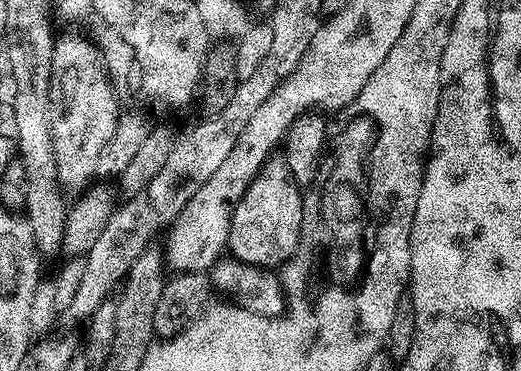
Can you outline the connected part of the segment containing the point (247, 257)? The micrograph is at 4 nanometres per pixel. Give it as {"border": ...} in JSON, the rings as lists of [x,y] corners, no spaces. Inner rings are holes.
{"border":[[[271,156],[234,206],[230,221],[229,253],[253,266],[278,268],[289,263],[302,242],[302,194],[286,161]]]}

